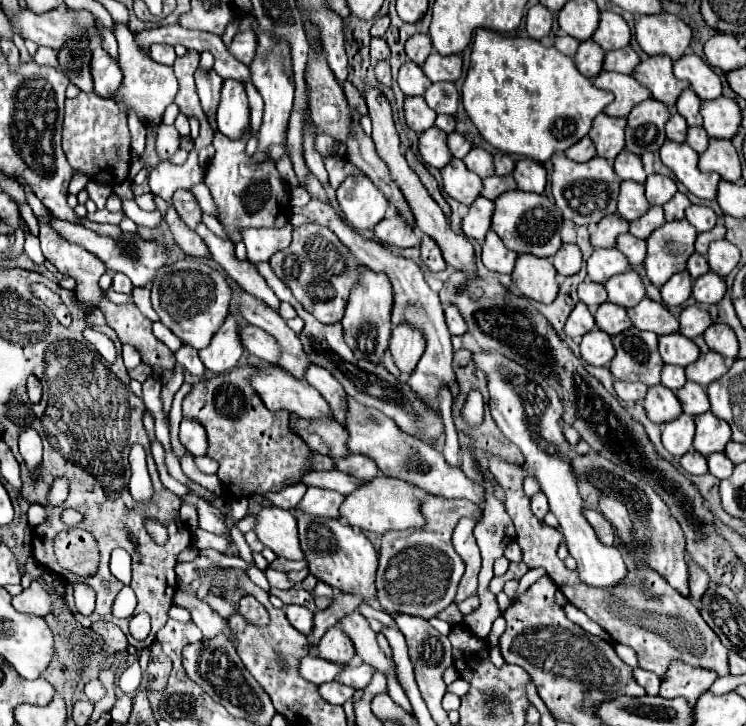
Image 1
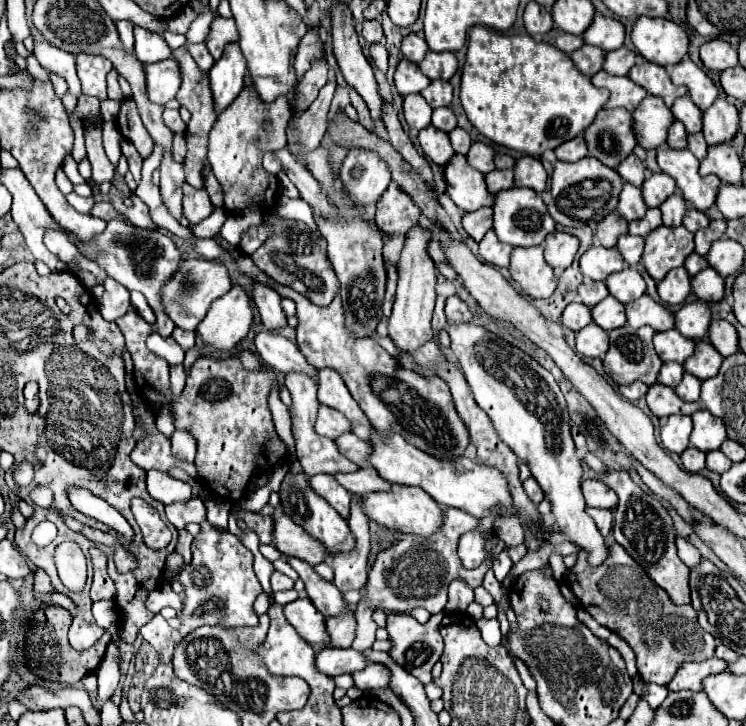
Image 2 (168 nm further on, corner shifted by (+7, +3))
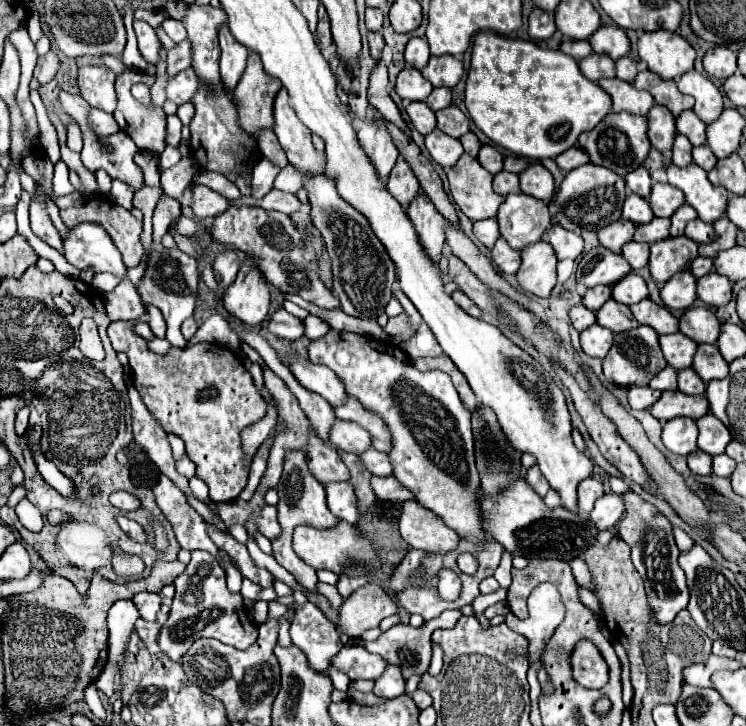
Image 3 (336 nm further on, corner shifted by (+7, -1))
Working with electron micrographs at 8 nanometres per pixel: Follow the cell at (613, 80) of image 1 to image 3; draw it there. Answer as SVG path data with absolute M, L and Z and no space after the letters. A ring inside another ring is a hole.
M600 79L598 85L612 97L614 113L628 111L632 115L648 115L654 105L654 99L648 91L640 91L634 85L620 79Z

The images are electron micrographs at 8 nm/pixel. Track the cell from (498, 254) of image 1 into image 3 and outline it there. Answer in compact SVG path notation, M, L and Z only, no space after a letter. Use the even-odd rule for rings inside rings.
M500 237L496 241L496 245L492 247L492 261L496 263L496 267L502 271L502 273L516 273L520 269L520 263L522 263L522 257L520 257L520 251L512 249L504 237Z

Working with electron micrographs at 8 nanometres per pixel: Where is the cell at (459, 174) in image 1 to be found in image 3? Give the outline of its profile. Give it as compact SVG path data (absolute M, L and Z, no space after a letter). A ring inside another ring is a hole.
M464 153L446 175L450 183L450 195L468 219L482 221L496 217L504 197L494 193L492 173L488 173L476 157Z

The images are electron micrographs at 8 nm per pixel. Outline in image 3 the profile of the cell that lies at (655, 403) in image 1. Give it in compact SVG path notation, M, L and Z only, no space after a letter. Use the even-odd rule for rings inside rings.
M664 391L662 397L650 407L650 413L660 421L674 417L700 419L708 413L708 399L704 395L684 395L680 391Z

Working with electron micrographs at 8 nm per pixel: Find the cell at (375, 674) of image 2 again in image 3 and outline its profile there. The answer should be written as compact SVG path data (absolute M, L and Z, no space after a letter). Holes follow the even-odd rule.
M388 665L388 671L384 671L384 675L374 683L374 695L384 699L394 699L404 695L404 687L406 687L406 679L402 677L400 667Z

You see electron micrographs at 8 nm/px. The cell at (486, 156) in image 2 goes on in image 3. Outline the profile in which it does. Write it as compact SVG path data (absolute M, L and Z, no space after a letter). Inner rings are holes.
M482 145L480 153L478 153L478 161L480 161L480 165L482 165L484 169L488 169L492 175L500 173L500 171L502 171L502 165L504 165L502 153L500 153L496 147L492 147L492 145Z

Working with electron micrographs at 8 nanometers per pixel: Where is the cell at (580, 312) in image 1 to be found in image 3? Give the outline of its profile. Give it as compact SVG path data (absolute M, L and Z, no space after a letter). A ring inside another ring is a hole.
M576 305L572 307L570 311L570 319L572 319L572 325L578 329L578 331L584 331L586 327L594 325L596 323L596 313L586 309L584 305Z

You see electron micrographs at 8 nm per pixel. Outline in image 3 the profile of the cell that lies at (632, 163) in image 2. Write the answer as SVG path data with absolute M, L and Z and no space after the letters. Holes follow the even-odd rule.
M638 167L638 169L630 171L630 173L626 175L626 185L628 185L628 189L630 189L632 193L642 195L644 199L650 197L652 181L650 181L650 175L648 175L648 171L646 171L644 167Z

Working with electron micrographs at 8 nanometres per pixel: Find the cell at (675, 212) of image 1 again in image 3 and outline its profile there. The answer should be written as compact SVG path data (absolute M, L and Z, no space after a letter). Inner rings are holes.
M682 205L674 215L672 215L672 227L670 227L670 235L672 237L678 237L678 235L684 235L684 227L688 221L696 219L696 211L688 205Z

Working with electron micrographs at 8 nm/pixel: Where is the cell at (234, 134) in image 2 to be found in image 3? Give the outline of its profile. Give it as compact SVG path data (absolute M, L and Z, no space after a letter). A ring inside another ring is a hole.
M250 51L246 71L238 81L236 89L232 91L232 99L240 115L240 125L254 139L260 129L274 127L272 105L280 87L280 79L268 75L262 67L260 55Z

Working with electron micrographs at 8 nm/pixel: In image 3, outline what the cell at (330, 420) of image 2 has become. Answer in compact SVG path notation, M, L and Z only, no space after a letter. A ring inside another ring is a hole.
M336 419L334 427L330 431L330 443L336 449L362 455L364 451L368 451L372 447L372 437L368 431L364 431L364 427L356 425L352 421Z

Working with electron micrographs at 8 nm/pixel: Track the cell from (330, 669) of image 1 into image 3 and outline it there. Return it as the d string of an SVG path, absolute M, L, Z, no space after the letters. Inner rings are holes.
M344 645L336 659L332 659L332 665L344 671L352 681L356 679L370 679L376 681L388 667L388 663L370 651L366 651L362 645Z

